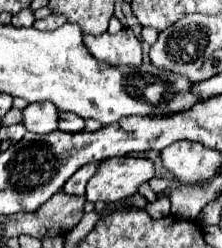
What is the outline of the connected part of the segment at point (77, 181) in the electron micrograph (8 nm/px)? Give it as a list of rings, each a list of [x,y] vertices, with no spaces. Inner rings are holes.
[[[84,165],[82,169],[78,169],[78,173],[74,173],[74,177],[70,177],[70,181],[66,181],[66,185],[62,187],[64,193],[70,195],[86,195],[86,183],[88,179],[96,173],[96,165]]]

